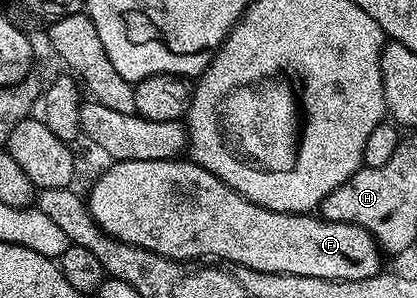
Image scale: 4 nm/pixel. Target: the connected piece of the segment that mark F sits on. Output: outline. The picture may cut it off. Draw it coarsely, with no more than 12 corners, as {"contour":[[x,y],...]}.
{"contour":[[190,159],[115,161],[87,210],[121,243],[330,281],[369,231],[257,207]]}

